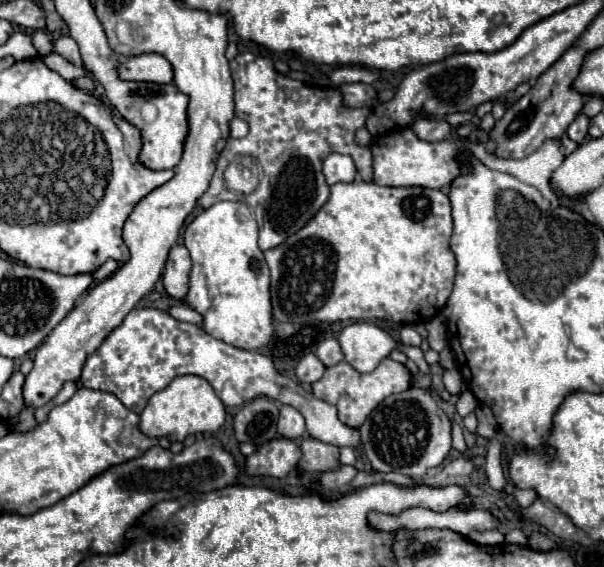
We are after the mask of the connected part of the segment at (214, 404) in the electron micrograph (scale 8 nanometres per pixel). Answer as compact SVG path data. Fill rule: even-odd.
M177 376L167 388L153 394L141 412L139 428L145 436L151 438L167 438L183 442L189 434L209 432L215 434L225 424L225 406L213 392L211 384L201 376Z

